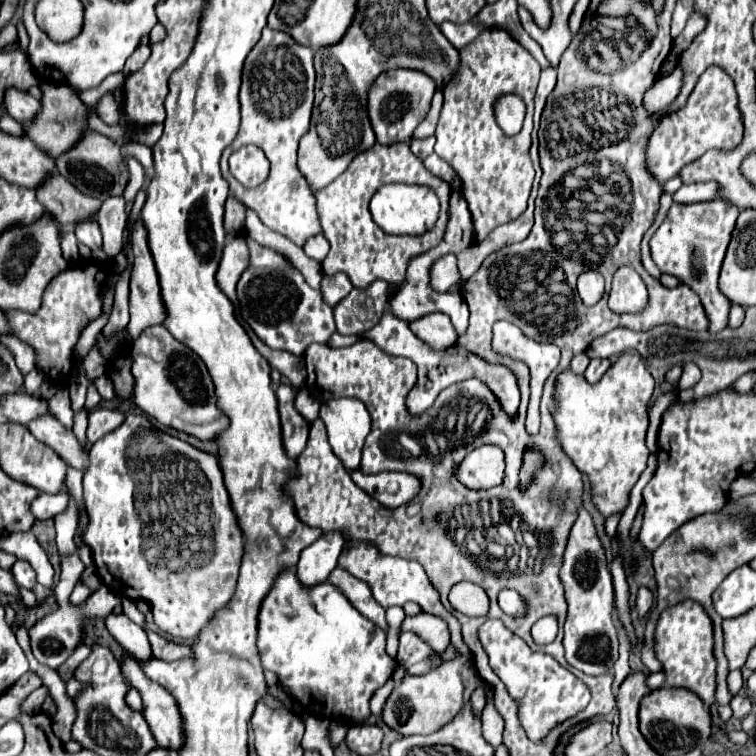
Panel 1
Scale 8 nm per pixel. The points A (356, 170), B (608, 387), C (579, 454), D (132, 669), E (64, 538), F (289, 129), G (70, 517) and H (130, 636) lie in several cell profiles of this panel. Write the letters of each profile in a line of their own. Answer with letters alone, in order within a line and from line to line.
A
B C
D
E G
F
H

